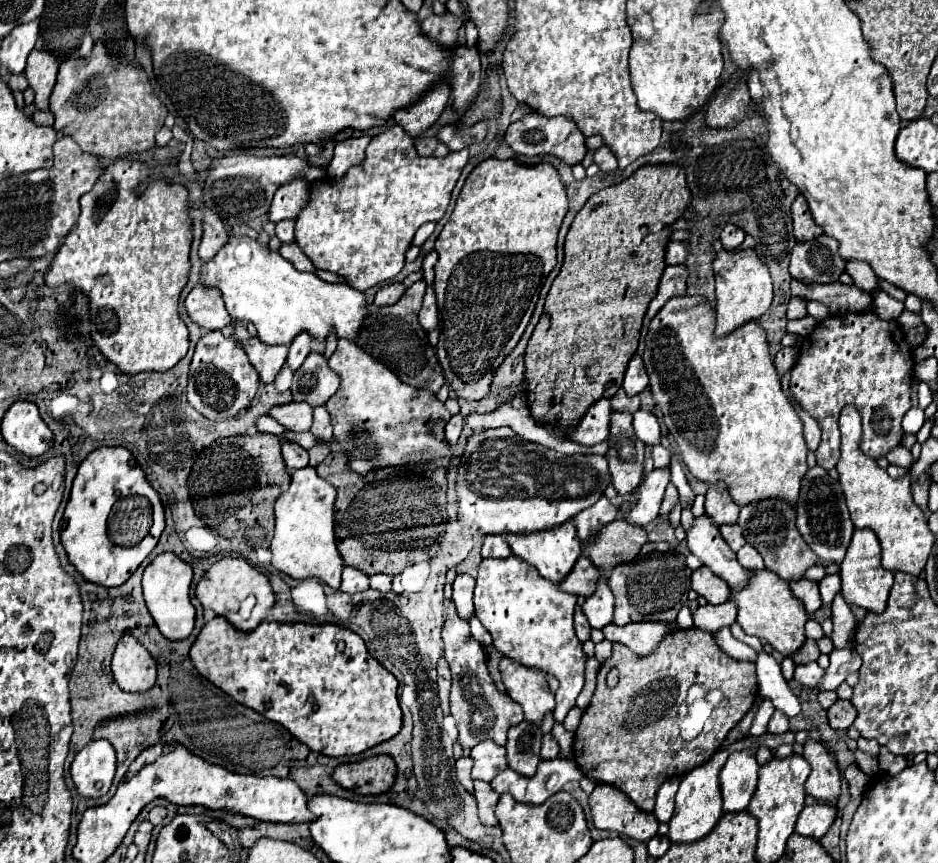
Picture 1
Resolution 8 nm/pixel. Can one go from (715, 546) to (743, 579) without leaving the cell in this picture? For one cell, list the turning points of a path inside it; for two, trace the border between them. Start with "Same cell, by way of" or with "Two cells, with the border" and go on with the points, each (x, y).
Same cell, by way of (717, 555)

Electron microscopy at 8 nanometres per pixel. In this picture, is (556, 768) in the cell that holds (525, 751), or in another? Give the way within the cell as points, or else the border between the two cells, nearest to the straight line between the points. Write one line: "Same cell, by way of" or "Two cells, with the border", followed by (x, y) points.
Two cells, with the border (508, 768), (513, 769), (513, 771), (516, 771), (523, 777), (533, 777), (542, 760)

